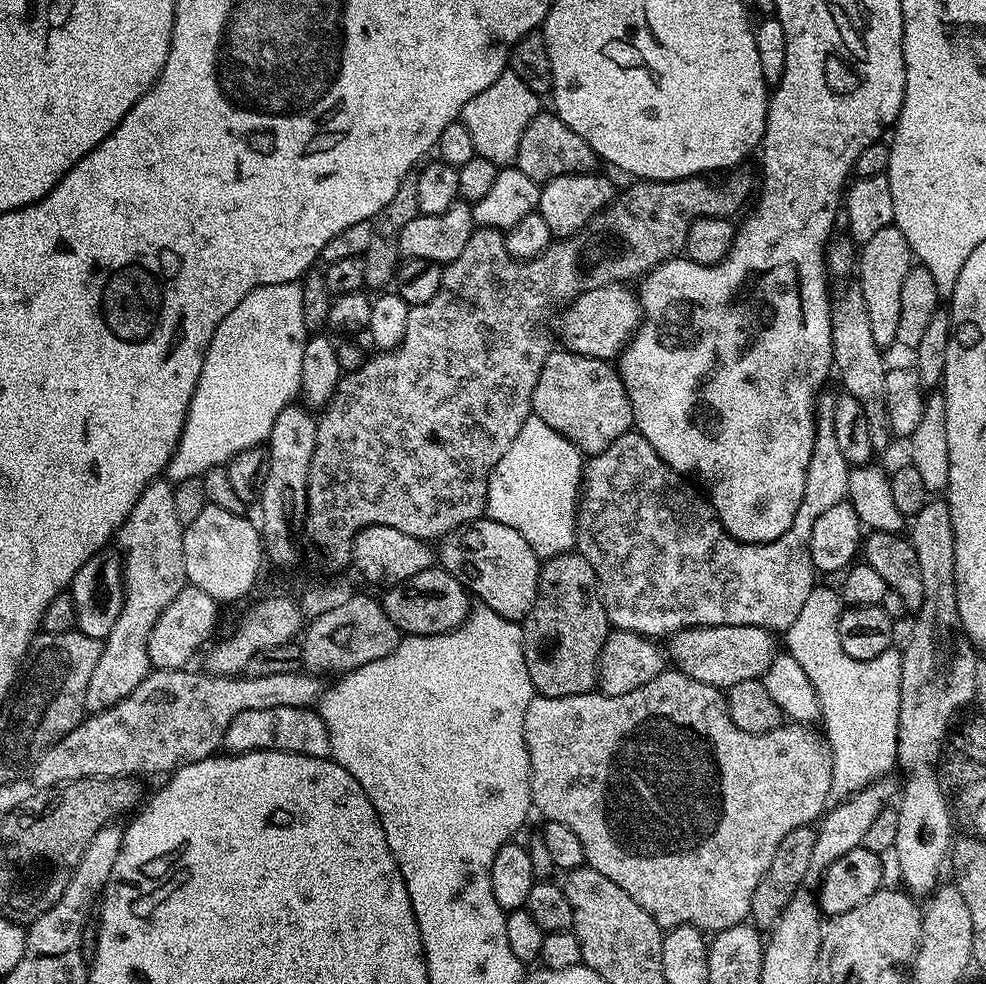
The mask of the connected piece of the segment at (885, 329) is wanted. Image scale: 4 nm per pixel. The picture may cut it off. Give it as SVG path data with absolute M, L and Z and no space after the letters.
M889 226L878 231L862 244L858 252L858 287L866 302L866 314L870 314L870 331L881 350L896 344L898 314L902 310L902 280L914 266L910 242L906 242L902 230Z

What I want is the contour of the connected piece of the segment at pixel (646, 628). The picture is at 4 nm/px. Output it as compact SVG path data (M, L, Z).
M821 415L816 421L814 454L806 474L806 490L792 528L777 540L765 544L744 544L724 531L707 499L699 491L696 493L679 472L658 458L654 446L646 442L641 432L629 430L614 438L606 450L585 463L576 514L575 551L594 566L600 595L604 597L604 609L613 629L636 632L649 638L668 638L683 628L706 626L758 626L787 630L794 618L798 618L814 587L810 530L814 530L814 522L826 514L830 506L845 503L849 471L849 462L842 458L838 438L834 438L831 415Z

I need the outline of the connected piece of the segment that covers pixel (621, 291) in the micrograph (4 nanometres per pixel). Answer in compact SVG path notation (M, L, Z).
M607 284L589 292L583 292L563 309L564 317L560 320L560 340L569 352L577 352L580 356L589 356L595 360L613 361L624 351L624 345L636 335L642 319L640 298L635 291L630 292L624 284Z

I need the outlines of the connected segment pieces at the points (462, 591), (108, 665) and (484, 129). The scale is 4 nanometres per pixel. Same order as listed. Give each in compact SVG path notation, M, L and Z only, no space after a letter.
M433 566L406 578L397 584L383 589L382 603L386 618L398 626L401 634L409 636L433 636L443 632L452 632L463 624L470 611L470 593L454 574L442 567Z
M164 478L153 480L146 490L134 502L134 510L124 520L124 525L119 530L118 551L124 566L124 605L118 614L118 622L114 622L114 630L110 630L108 637L103 640L104 649L98 658L98 666L94 666L94 674L90 674L90 686L86 686L85 709L89 713L105 712L113 708L122 698L126 698L134 691L144 679L147 678L152 663L148 657L148 643L150 630L154 630L154 622L178 598L180 591L188 584L186 578L186 562L182 558L182 542L184 541L185 525L178 522L178 513L174 510L174 487L167 484Z
M505 70L493 86L476 94L463 108L460 120L470 132L477 155L501 166L511 165L527 124L541 111L542 104L538 100L539 95L511 70Z

